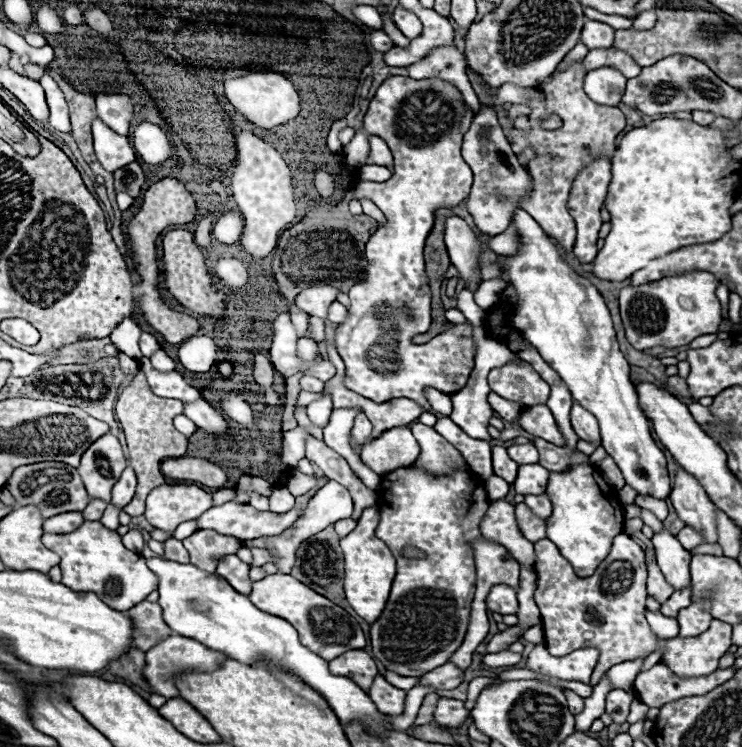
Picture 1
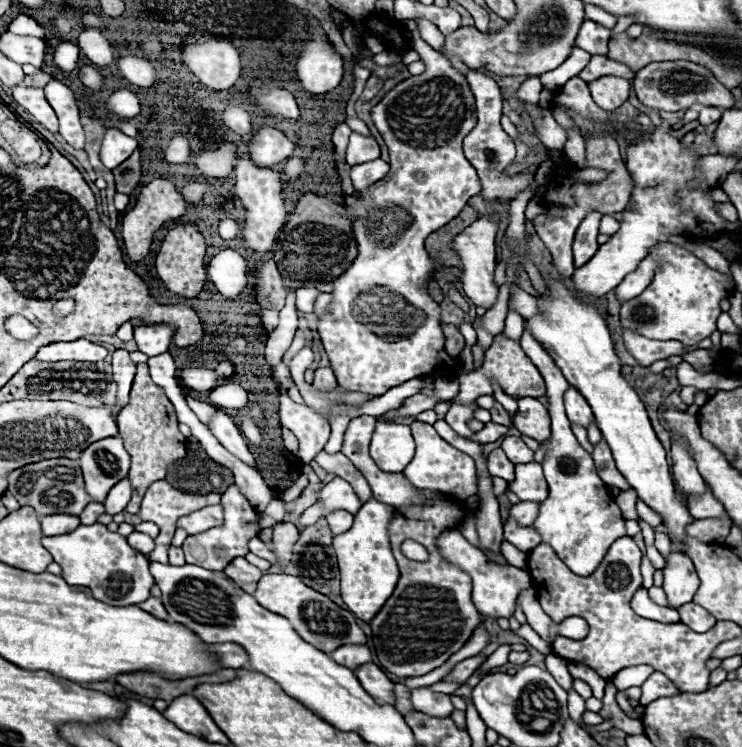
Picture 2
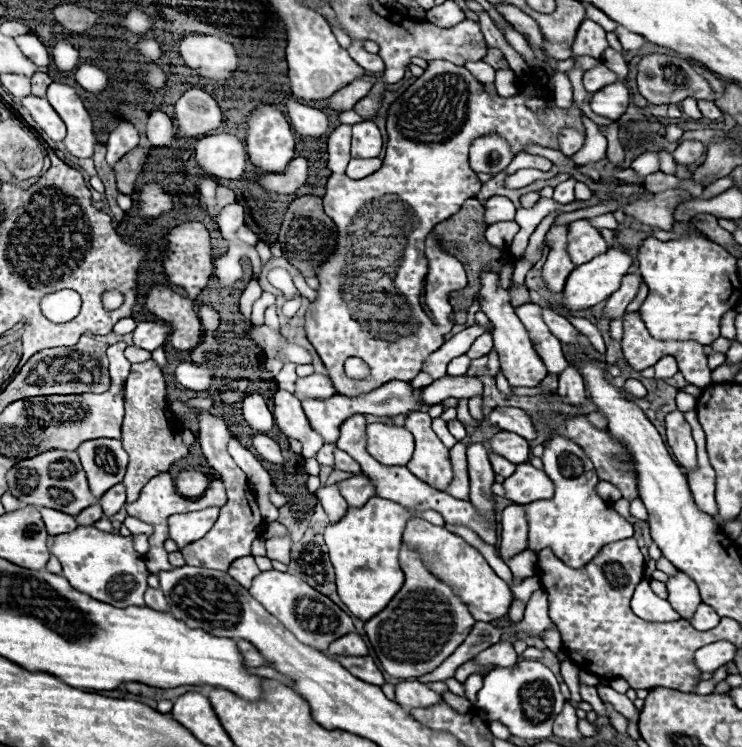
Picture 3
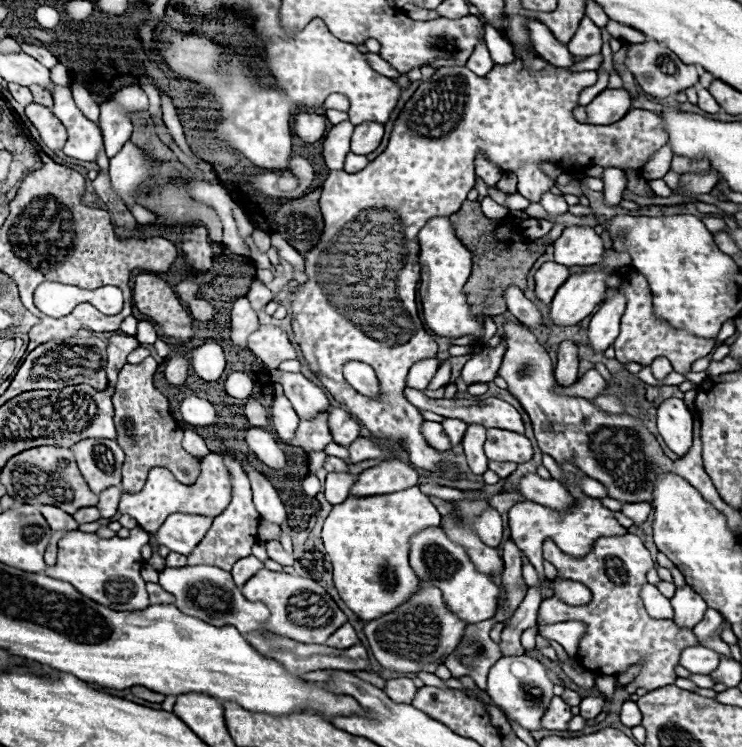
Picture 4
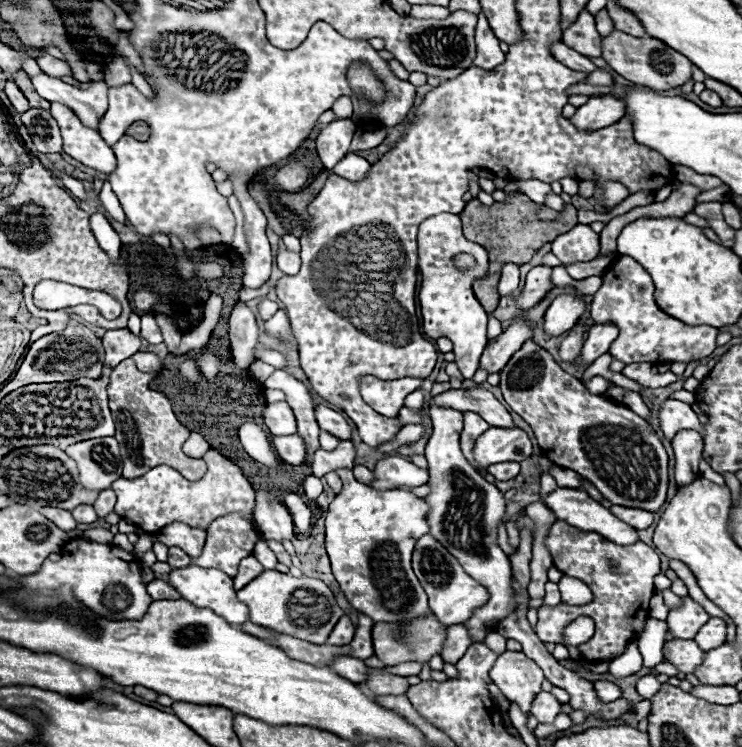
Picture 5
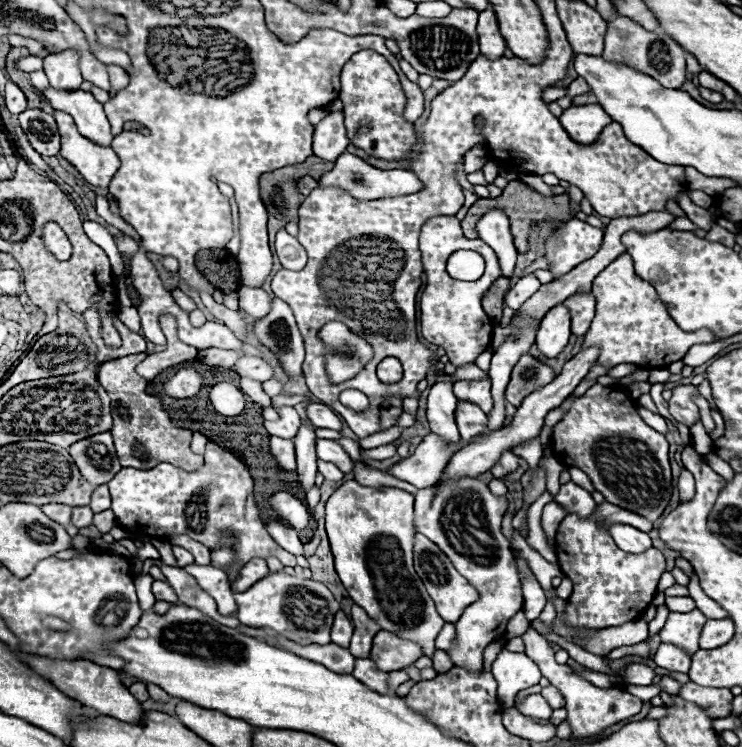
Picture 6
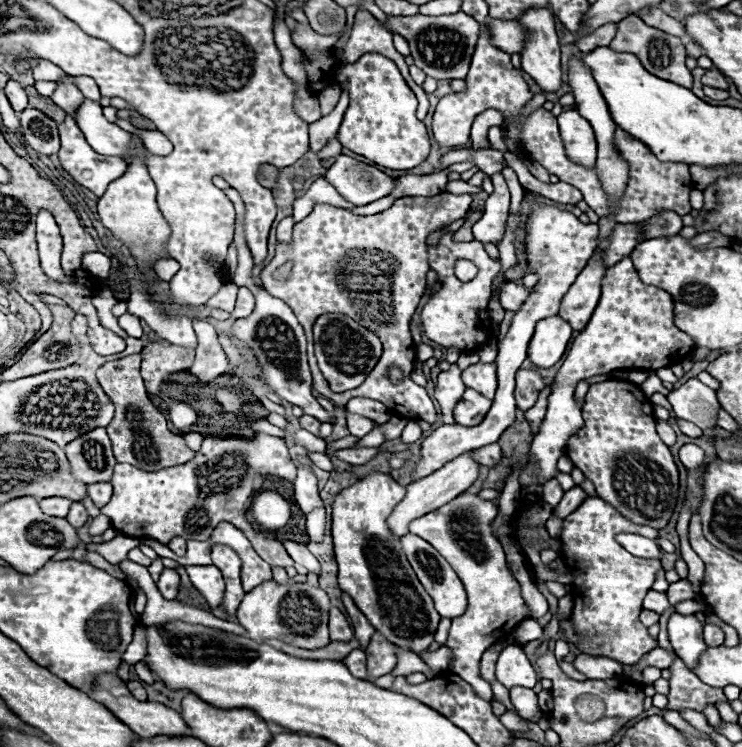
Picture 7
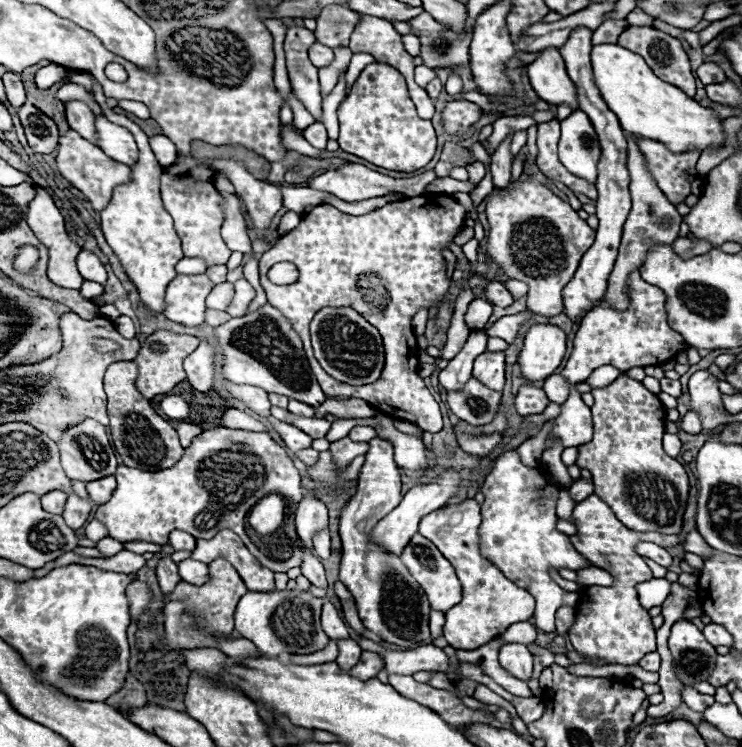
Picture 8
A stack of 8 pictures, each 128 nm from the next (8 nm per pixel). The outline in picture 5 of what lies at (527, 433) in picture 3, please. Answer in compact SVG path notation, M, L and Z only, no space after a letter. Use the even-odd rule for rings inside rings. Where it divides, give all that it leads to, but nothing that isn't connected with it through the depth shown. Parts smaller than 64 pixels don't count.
M480 386L456 388L456 390L442 392L440 396L436 396L436 402L444 404L444 406L450 406L450 408L456 408L460 412L468 412L468 410L476 412L490 426L514 428L510 412L488 390L484 390Z

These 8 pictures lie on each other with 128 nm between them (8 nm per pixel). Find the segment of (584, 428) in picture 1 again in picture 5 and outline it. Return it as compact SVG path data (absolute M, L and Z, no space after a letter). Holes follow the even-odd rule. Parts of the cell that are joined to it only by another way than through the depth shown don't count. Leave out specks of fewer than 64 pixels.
M582 320L568 332L568 336L562 340L562 346L560 346L560 356L562 360L566 362L574 362L582 350L582 344L584 344L584 324Z

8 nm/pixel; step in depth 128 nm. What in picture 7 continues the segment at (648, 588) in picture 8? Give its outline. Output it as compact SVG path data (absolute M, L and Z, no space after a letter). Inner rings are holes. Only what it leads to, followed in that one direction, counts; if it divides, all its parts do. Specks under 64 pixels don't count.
M650 590L644 598L644 608L648 610L654 610L658 614L662 614L666 608L668 608L668 598L666 598L666 592L656 592L656 590Z

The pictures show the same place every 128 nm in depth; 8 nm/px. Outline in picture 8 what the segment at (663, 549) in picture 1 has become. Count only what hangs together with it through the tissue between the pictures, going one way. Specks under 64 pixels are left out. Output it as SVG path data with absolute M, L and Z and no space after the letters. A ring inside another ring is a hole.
M690 620L674 622L668 644L672 650L676 676L684 684L710 678L716 666L716 648L706 642L704 634Z

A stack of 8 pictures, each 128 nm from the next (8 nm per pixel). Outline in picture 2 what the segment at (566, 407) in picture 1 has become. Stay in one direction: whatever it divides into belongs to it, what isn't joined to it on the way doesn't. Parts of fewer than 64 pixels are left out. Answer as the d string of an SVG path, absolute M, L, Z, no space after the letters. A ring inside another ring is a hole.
M524 330L520 344L526 356L538 366L538 370L546 380L546 396L550 402L548 410L552 418L552 436L546 442L542 442L546 448L542 466L550 494L544 502L540 502L534 528L542 536L542 542L552 546L554 552L562 558L562 562L566 562L566 566L574 574L588 576L602 562L610 544L626 536L626 520L622 518L614 502L614 496L606 490L606 484L598 478L590 454L578 444L576 436L570 430L570 420L566 418L562 402L562 396L568 390L566 378L562 376L558 366L554 366L550 354L546 354L546 348L542 348L528 330Z

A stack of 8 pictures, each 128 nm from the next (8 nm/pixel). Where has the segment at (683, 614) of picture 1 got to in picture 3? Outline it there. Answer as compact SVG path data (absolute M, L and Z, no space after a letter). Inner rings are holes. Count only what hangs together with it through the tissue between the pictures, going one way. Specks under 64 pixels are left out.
M700 604L696 614L690 618L690 624L696 628L696 630L710 630L714 628L716 624L720 622L720 616L714 614L714 610L706 604Z

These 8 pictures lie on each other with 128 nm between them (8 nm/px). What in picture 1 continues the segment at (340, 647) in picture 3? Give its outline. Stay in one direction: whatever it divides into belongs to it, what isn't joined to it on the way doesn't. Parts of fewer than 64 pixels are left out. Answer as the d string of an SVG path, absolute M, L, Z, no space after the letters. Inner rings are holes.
M348 650L340 654L338 658L330 660L330 670L334 674L342 674L352 678L362 690L368 690L372 684L372 678L378 672L378 666L374 658L364 650Z

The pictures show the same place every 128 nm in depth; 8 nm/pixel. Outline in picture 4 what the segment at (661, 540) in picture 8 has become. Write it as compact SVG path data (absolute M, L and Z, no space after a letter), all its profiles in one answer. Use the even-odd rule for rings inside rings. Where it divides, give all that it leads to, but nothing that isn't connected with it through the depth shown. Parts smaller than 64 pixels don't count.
M634 502L634 504L622 504L622 514L628 516L634 524L644 524L652 512L652 506L646 502ZM634 534L608 536L594 540L590 552L582 558L564 554L552 538L544 540L544 558L552 562L560 578L570 578L588 586L594 594L586 606L568 606L560 600L544 600L538 612L538 624L556 624L566 620L586 622L586 634L578 646L578 662L598 674L620 674L628 666L646 658L640 674L634 682L640 688L662 688L676 682L674 666L678 666L680 652L688 646L696 646L698 640L692 630L678 628L672 619L656 620L646 614L640 592L646 584L646 572L656 568L656 562L642 540Z

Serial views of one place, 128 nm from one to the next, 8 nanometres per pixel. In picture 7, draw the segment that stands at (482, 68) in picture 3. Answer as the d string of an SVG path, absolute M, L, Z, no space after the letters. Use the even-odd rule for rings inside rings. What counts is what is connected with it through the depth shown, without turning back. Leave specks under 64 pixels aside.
M486 18L486 26L490 30L494 46L508 54L520 52L524 48L524 42L528 40L528 30L518 22L500 22L494 18Z

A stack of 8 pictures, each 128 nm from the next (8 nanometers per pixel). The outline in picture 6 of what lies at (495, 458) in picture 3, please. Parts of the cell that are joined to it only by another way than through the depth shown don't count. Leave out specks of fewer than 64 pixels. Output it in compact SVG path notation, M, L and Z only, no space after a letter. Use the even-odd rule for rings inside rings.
M502 452L498 462L490 468L490 472L494 474L494 478L502 478L502 476L506 476L506 474L510 474L510 472L514 472L518 468L516 460L518 458L512 452Z

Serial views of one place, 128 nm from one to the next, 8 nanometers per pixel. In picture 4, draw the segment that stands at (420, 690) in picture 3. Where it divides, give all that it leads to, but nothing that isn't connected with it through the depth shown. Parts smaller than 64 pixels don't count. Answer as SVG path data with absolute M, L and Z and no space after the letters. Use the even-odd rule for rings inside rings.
M392 678L392 680L386 680L386 686L384 686L384 692L394 702L404 702L404 704L410 704L412 702L416 690L418 688L412 684L410 678Z

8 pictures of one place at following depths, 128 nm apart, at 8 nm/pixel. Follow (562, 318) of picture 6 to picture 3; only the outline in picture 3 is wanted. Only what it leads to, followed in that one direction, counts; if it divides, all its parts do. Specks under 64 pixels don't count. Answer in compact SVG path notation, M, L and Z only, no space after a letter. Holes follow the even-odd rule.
M610 248L608 252L600 254L598 258L592 258L590 262L582 264L582 266L576 266L572 270L572 274L568 276L566 280L566 286L562 290L564 294L564 300L562 300L562 308L570 314L578 312L578 310L588 310L600 302L604 302L612 292L618 290L620 286L620 280L626 276L628 268L632 264L632 256L628 250L624 248ZM566 302L566 304L564 304Z

